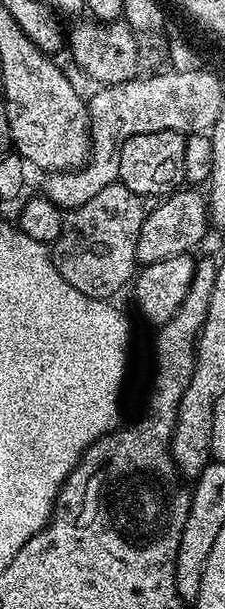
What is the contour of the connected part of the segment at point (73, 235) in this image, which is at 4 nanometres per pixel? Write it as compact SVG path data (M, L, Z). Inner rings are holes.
M117 183L102 187L102 191L98 191L98 195L94 195L94 199L86 199L86 203L71 210L64 217L62 231L50 249L52 259L56 262L62 279L66 279L66 283L70 283L70 287L101 299L111 298L111 293L118 292L124 284L127 286L138 272L136 259L138 231L142 231L142 223L146 223L149 208L149 202L145 198L130 191L130 187Z

